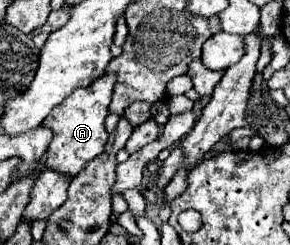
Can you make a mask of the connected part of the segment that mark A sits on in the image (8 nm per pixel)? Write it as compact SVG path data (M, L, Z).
M103 75L99 81L93 81L89 87L75 89L63 105L57 105L49 115L47 121L43 121L45 127L53 131L53 139L49 143L47 151L47 169L75 177L91 159L101 155L105 151L107 143L107 131L105 131L105 117L107 117L107 105L111 103L111 89L115 85L115 77Z

